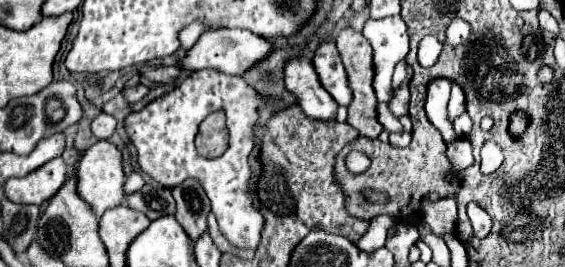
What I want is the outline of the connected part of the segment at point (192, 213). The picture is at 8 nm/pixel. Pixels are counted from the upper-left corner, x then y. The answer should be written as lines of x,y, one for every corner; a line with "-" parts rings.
187,179
173,189
173,197
177,201
175,219
179,221
181,215
179,225
191,237
191,241
197,241
207,231
207,215
211,211
203,187
195,179

